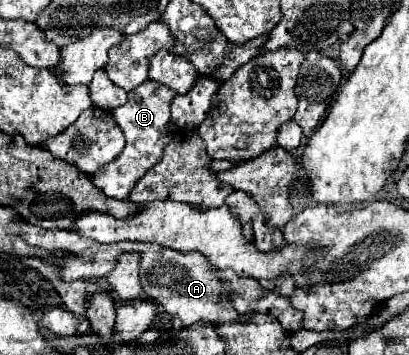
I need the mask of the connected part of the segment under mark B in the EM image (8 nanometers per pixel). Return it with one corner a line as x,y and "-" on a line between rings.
146,80
142,86
128,92
128,102
112,112
114,120
122,128
126,136
126,148
124,152
110,162
110,166
104,166
96,174
92,174
92,182
110,198
122,200
128,198
134,184
162,158
164,146
174,138
178,132
178,126
170,122
170,102
174,98
174,90
168,90
168,86
160,86
160,82

